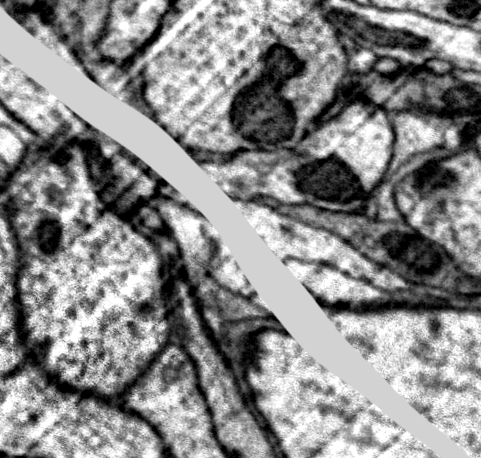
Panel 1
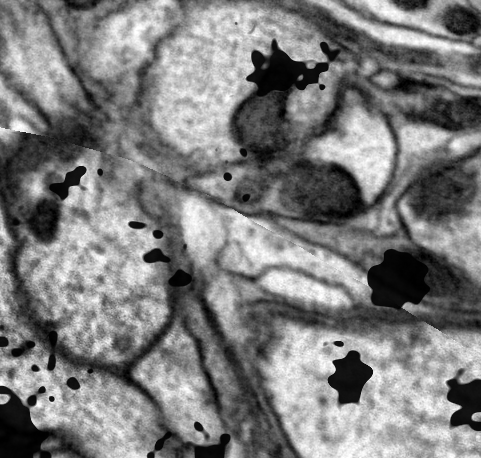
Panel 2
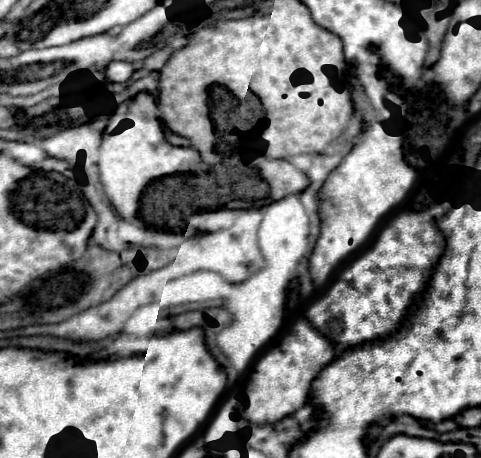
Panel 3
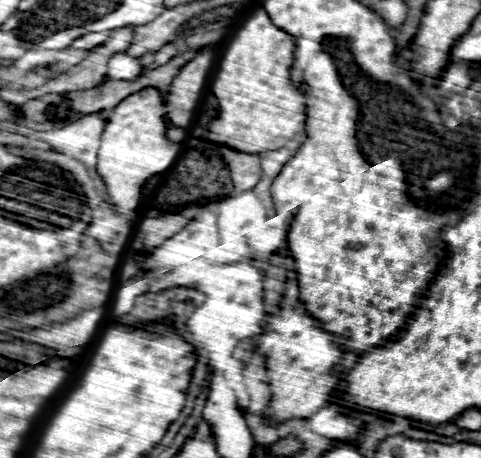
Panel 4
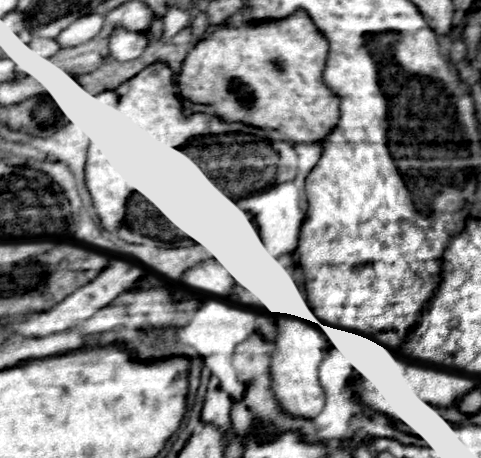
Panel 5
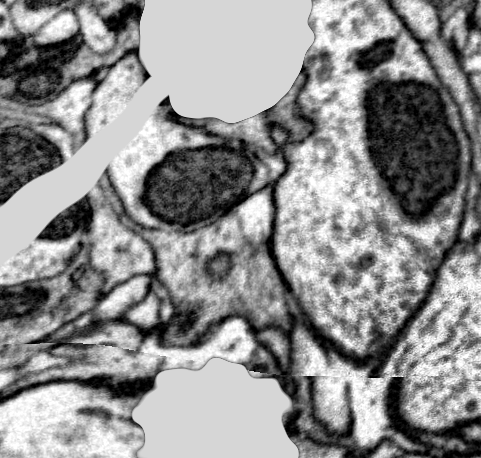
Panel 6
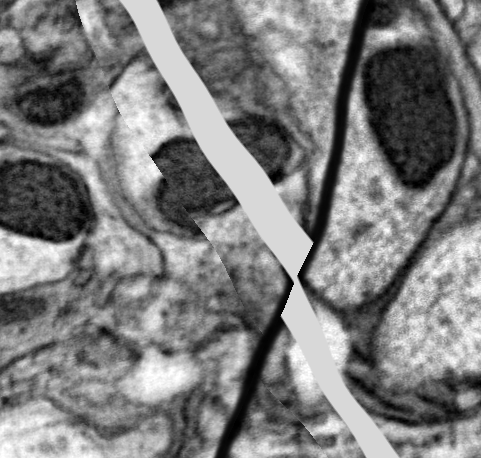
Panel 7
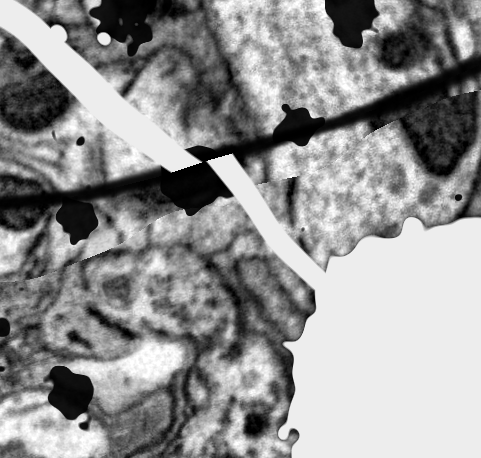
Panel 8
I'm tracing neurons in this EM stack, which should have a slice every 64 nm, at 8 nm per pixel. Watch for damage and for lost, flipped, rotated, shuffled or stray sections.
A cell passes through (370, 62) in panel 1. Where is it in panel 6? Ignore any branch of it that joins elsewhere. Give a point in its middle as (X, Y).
(101, 38)

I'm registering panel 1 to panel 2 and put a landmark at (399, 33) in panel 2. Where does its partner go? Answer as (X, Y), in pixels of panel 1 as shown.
(399, 18)

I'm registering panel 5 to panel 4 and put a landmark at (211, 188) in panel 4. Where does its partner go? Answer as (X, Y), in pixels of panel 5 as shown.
(255, 180)

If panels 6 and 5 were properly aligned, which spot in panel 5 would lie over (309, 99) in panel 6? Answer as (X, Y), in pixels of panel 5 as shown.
(326, 82)

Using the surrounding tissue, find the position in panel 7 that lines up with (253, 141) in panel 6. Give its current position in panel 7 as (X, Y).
(287, 120)

